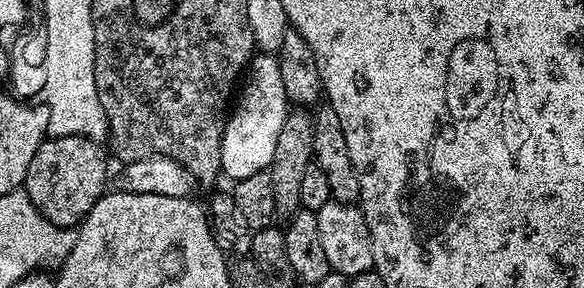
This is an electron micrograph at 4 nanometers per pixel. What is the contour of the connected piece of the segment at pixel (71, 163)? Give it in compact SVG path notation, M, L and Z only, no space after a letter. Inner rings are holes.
M57 134L45 138L44 143L30 160L30 169L26 169L23 191L30 201L50 221L59 227L75 228L94 209L94 205L106 194L110 183L108 159L105 148L88 138L87 135Z

